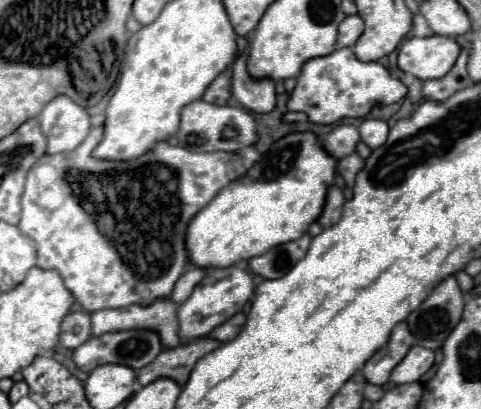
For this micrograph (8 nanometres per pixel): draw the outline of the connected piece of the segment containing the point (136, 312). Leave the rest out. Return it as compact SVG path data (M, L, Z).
M169 299L155 301L149 307L129 305L121 309L101 309L91 313L91 333L101 337L103 333L123 331L123 329L155 329L161 335L163 345L177 347L177 305Z

